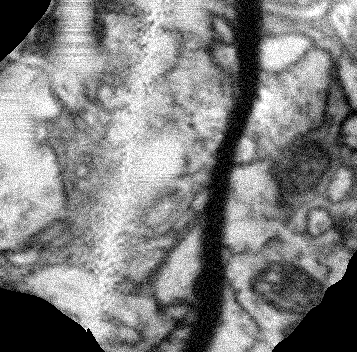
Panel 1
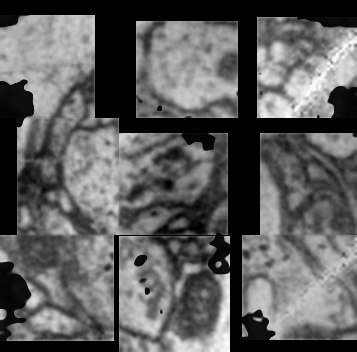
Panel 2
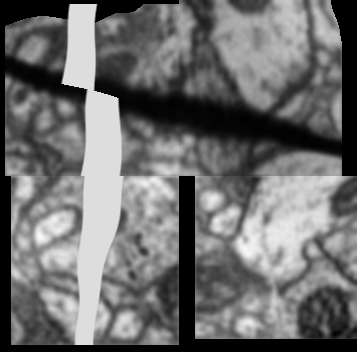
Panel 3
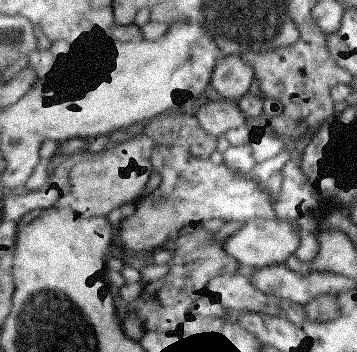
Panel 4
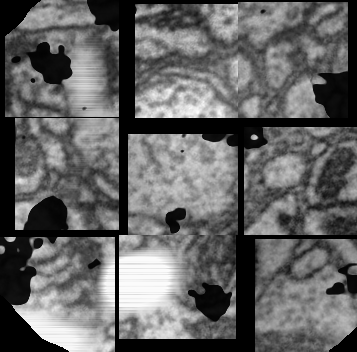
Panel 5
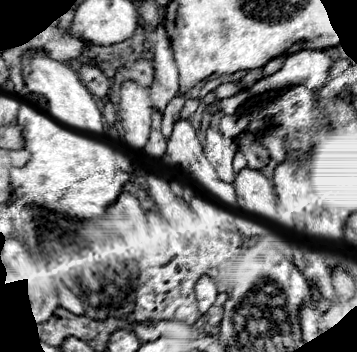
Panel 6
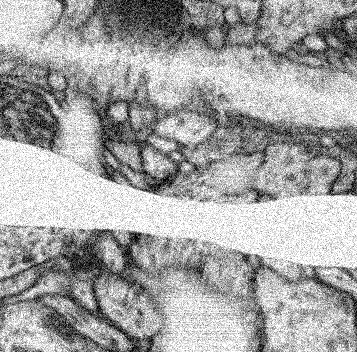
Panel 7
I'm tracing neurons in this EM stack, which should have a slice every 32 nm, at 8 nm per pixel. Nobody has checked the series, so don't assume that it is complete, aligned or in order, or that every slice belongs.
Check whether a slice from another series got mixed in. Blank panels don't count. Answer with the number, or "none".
5

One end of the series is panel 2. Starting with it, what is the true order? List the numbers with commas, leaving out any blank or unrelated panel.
2, 1, 3, 6, 4, 7

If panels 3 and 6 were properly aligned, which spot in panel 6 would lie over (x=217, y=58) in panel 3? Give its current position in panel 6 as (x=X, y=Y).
(x=238, y=71)

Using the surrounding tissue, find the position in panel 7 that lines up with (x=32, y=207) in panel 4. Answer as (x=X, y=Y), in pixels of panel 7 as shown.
(x=348, y=290)

